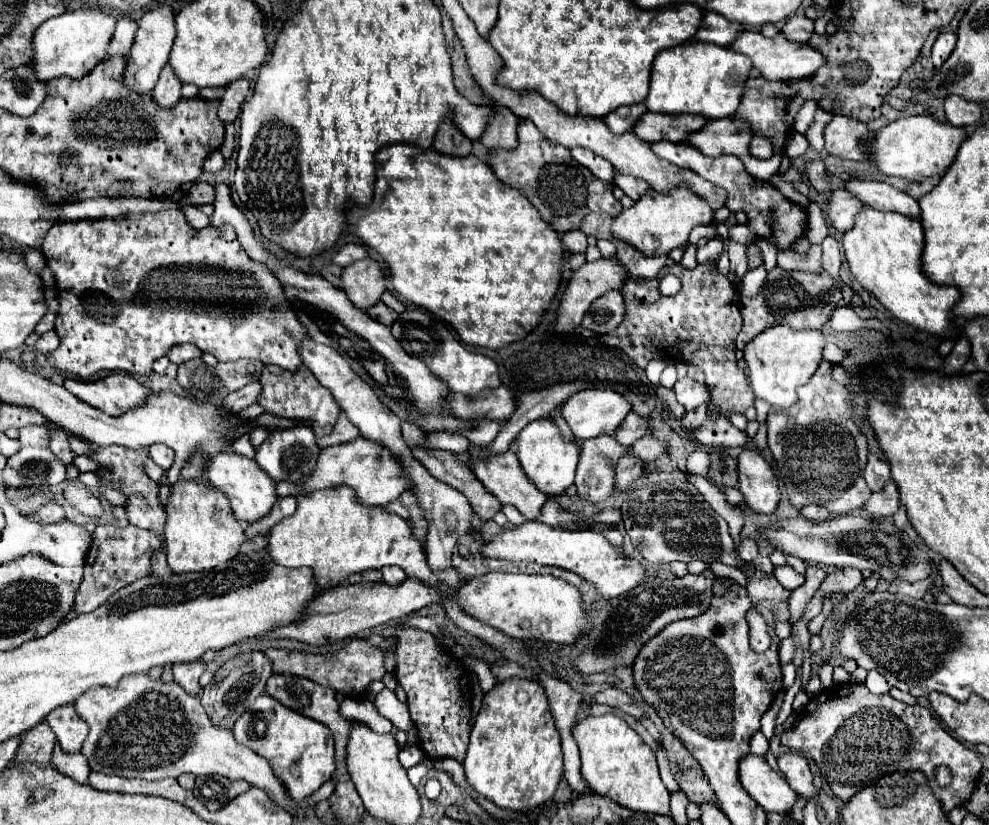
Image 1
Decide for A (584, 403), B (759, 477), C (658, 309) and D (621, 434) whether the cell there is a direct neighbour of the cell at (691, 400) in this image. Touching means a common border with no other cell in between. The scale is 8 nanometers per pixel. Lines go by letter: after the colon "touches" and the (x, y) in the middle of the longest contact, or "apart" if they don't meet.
A: apart
B: apart
C: touches (708, 391)
D: apart

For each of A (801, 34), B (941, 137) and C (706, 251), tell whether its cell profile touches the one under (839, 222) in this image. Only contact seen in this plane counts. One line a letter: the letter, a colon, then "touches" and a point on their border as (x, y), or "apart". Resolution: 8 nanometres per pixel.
A: apart
B: apart
C: apart

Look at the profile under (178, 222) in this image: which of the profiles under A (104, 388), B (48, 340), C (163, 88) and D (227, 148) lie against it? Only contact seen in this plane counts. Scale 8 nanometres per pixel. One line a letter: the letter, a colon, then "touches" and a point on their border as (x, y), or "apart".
A: touches (127, 373)
B: touches (59, 342)
C: apart
D: apart

